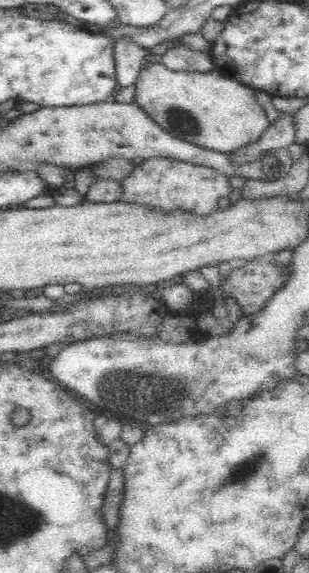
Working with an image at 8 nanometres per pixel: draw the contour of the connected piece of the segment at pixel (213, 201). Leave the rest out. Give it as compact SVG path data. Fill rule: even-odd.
M153 157L143 160L142 165L136 166L127 178L120 181L122 197L118 197L118 202L159 207L166 213L183 209L196 215L210 215L218 208L220 199L229 198L233 191L228 178L206 166L176 161L171 157Z

